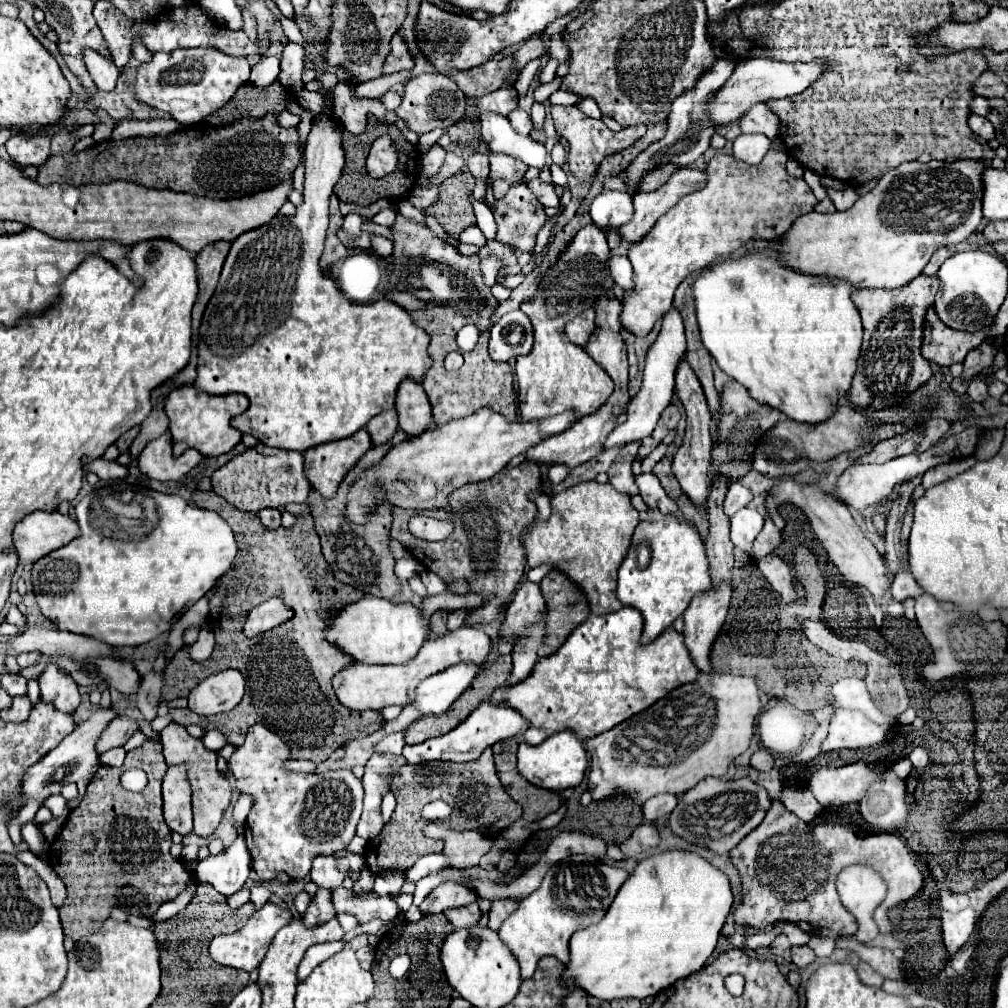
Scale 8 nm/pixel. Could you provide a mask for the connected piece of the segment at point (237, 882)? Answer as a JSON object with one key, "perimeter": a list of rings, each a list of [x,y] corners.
{"perimeter":[[[237,836],[221,854],[209,856],[195,864],[195,876],[199,882],[211,884],[223,896],[231,896],[239,892],[249,874],[251,874],[253,858],[247,850],[245,838]]]}

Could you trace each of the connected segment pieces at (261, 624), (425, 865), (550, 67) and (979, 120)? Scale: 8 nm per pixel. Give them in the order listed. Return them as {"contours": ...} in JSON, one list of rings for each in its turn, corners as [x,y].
{"contours":[[[[269,598],[269,600],[265,600],[263,604],[255,606],[255,608],[247,614],[243,632],[245,632],[245,636],[253,638],[253,636],[263,634],[263,632],[275,628],[277,624],[289,620],[291,616],[293,616],[293,612],[291,612],[289,608],[285,608],[279,598]]],[[[441,854],[423,856],[423,858],[419,858],[419,860],[415,862],[415,866],[413,866],[409,872],[405,872],[407,882],[417,882],[417,880],[421,880],[423,876],[441,870],[443,866],[447,866],[447,862],[445,862],[445,858],[443,858]]],[[[550,58],[546,67],[542,69],[539,75],[539,81],[541,84],[549,83],[556,77],[556,70],[560,65],[555,59]]],[[[971,114],[971,116],[969,116],[969,128],[973,130],[973,134],[981,136],[983,140],[993,140],[993,138],[995,138],[993,124],[991,124],[991,122],[989,122],[985,116]]]]}

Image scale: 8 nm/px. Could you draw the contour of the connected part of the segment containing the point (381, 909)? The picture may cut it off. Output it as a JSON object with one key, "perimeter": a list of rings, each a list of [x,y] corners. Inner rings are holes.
{"perimeter":[[[339,886],[333,890],[333,906],[337,914],[351,914],[359,924],[365,924],[373,918],[393,920],[397,916],[397,902],[391,896],[379,896],[375,892],[355,894],[351,888]]]}

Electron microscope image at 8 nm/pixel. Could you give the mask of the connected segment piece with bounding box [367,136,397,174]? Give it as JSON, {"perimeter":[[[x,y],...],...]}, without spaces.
{"perimeter":[[[389,136],[377,138],[377,142],[371,146],[371,152],[367,156],[367,172],[369,164],[397,164],[397,152],[389,140]]]}

